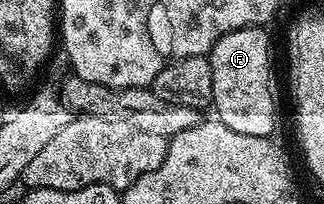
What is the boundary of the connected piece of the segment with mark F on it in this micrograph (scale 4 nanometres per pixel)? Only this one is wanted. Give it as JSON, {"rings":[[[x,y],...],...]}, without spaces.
{"rings":[[[264,27],[240,28],[223,34],[207,53],[211,66],[211,103],[216,119],[238,134],[272,137],[277,124],[273,88],[269,85],[269,36]]]}

